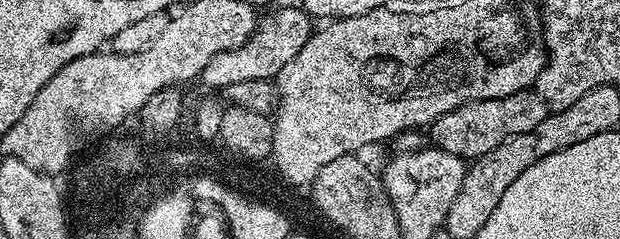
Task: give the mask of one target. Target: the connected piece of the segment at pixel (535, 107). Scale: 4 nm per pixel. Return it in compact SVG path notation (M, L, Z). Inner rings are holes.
M534 91L505 95L501 99L481 99L473 103L465 103L438 117L429 127L429 137L431 133L432 139L435 140L432 141L434 148L449 151L449 155L457 155L464 159L478 159L493 151L493 147L501 147L505 139L513 139L513 135L525 135L525 131L533 131L533 127L537 127L537 123L541 123L541 119L545 119L548 112L547 104Z

